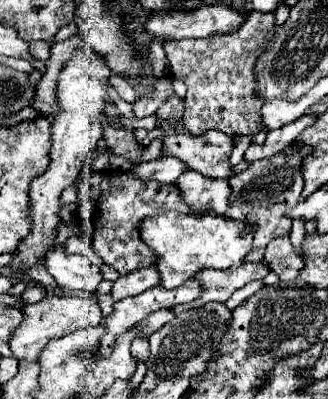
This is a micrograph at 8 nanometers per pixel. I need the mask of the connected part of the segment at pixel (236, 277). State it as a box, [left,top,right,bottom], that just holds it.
[173,261,269,315]

